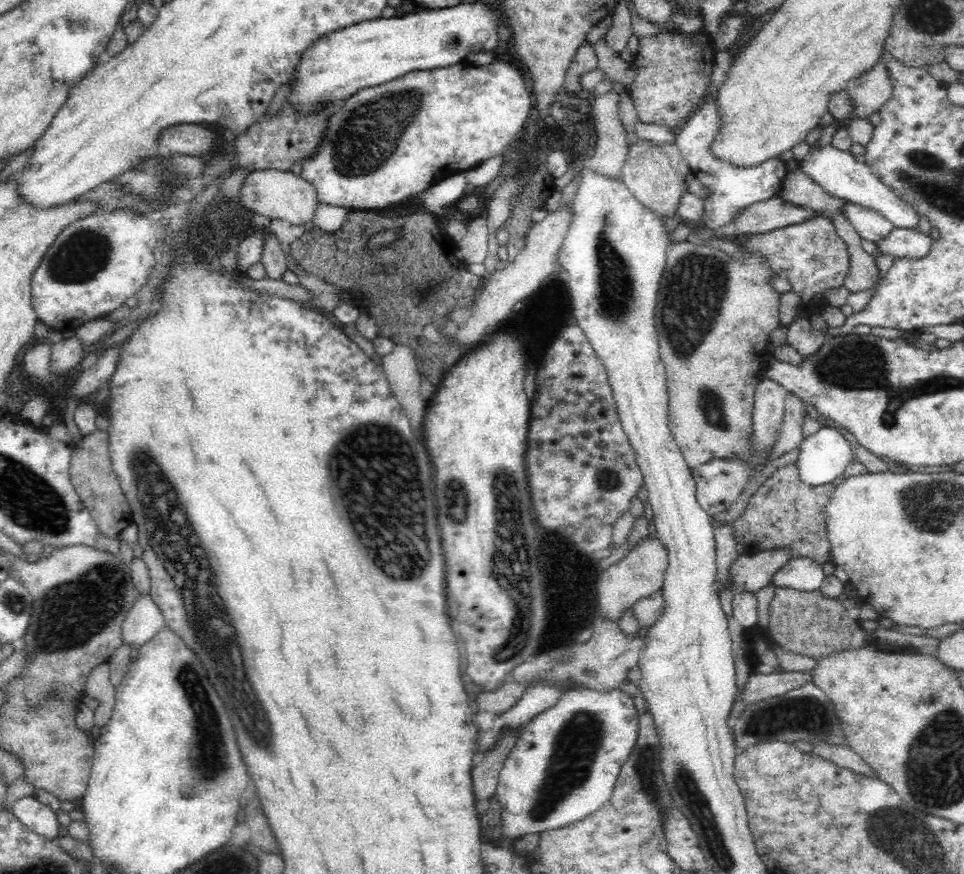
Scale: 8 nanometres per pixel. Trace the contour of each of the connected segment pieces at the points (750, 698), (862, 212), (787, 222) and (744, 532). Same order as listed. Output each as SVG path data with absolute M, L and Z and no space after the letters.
M753 672L744 684L744 688L738 688L735 701L742 701L745 706L763 701L774 696L782 696L788 690L798 688L812 680L810 672L800 673L771 673L759 674Z
M844 201L840 206L840 213L854 227L854 231L861 239L870 242L884 240L890 234L890 230L894 229L894 225L884 219L880 213L862 205Z
M775 196L745 208L727 227L714 231L713 236L722 238L722 236L737 234L741 238L754 234L764 234L771 230L800 224L818 215L822 215L822 213L794 206Z
M796 464L780 467L762 484L744 513L734 521L733 535L737 544L743 544L748 550L790 547L792 559L810 558L821 565L831 561L825 506L835 488L844 482L845 478L838 477L832 483L810 487L802 483Z

